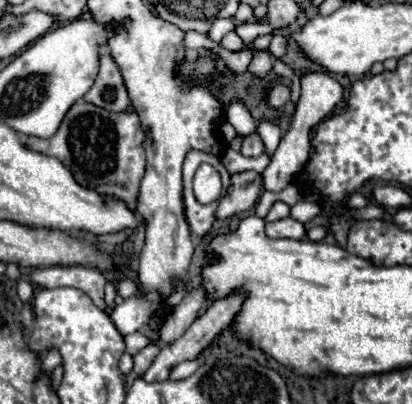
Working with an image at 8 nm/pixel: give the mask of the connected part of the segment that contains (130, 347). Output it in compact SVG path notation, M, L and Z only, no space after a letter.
M135 332L124 337L125 351L130 355L134 356L141 349L152 343L146 336L141 332Z

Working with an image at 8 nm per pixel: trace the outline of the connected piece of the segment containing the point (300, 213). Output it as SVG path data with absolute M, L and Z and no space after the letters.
M304 199L292 206L290 211L290 216L302 223L306 223L307 220L312 220L321 214L322 207L320 205L317 203L308 202Z

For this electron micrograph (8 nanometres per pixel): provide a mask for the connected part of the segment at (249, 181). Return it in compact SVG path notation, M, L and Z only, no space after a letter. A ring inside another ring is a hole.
M246 170L232 174L232 184L228 188L228 194L218 204L216 218L228 218L238 212L254 208L260 192L262 192L262 176L258 172Z

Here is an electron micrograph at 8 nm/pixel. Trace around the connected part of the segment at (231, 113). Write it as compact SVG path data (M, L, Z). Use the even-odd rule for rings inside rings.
M238 100L230 102L228 108L226 108L226 120L236 128L236 132L240 136L248 136L248 134L252 134L256 130L256 122L250 116L244 102L238 102Z

